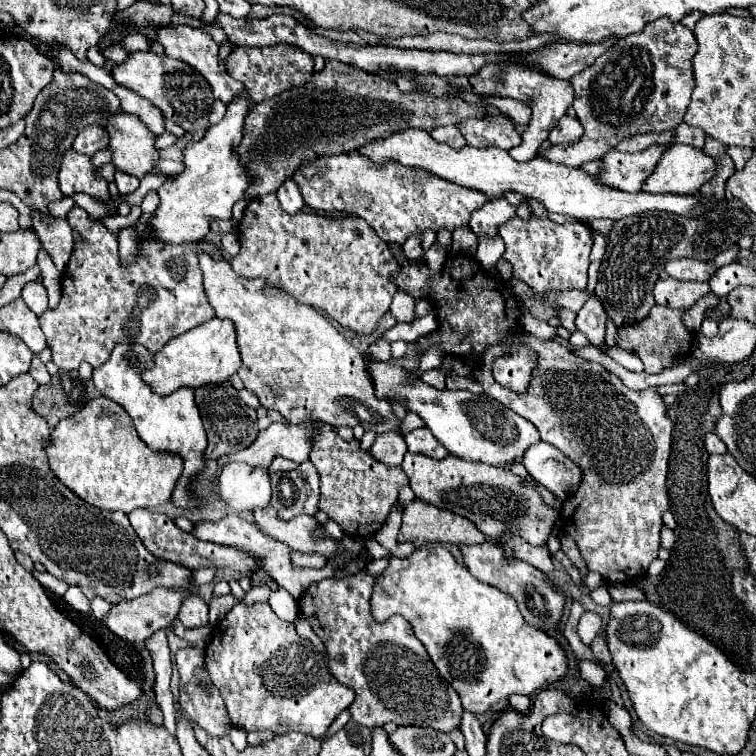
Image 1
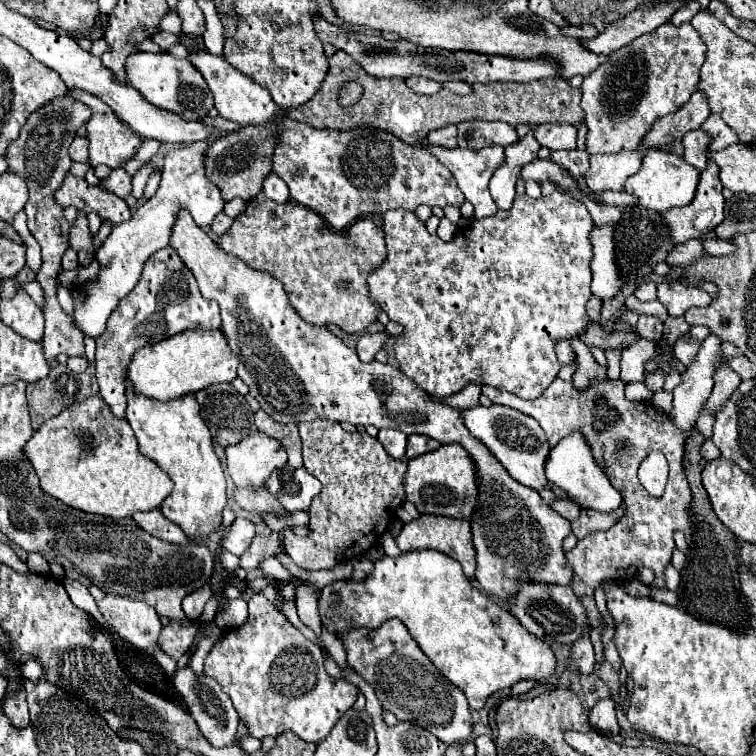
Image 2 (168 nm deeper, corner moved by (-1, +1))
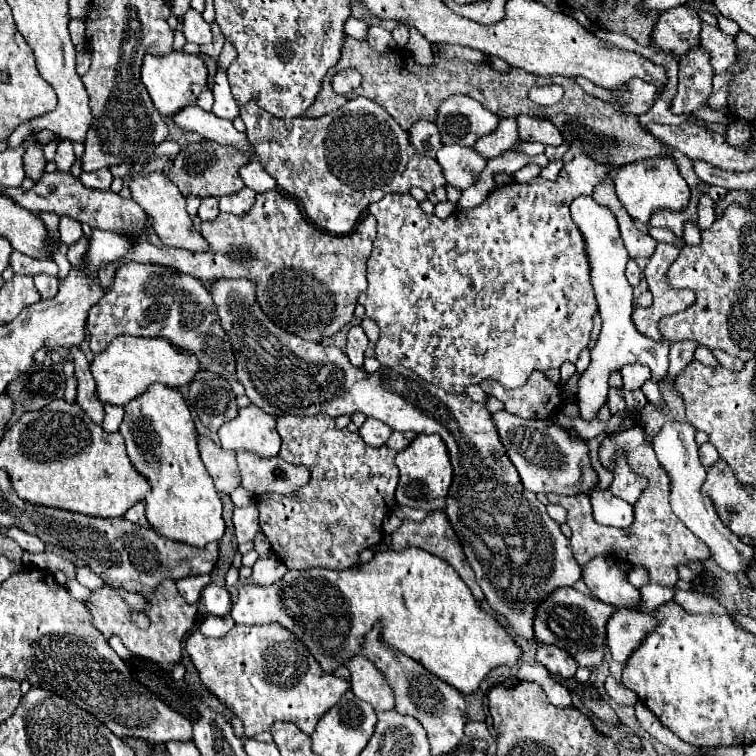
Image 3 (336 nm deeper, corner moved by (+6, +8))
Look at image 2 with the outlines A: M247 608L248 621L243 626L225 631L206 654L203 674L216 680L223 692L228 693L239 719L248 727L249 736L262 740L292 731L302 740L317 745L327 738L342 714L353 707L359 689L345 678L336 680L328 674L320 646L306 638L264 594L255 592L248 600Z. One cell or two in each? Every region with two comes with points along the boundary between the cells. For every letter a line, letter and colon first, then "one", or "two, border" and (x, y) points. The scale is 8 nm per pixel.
A: one

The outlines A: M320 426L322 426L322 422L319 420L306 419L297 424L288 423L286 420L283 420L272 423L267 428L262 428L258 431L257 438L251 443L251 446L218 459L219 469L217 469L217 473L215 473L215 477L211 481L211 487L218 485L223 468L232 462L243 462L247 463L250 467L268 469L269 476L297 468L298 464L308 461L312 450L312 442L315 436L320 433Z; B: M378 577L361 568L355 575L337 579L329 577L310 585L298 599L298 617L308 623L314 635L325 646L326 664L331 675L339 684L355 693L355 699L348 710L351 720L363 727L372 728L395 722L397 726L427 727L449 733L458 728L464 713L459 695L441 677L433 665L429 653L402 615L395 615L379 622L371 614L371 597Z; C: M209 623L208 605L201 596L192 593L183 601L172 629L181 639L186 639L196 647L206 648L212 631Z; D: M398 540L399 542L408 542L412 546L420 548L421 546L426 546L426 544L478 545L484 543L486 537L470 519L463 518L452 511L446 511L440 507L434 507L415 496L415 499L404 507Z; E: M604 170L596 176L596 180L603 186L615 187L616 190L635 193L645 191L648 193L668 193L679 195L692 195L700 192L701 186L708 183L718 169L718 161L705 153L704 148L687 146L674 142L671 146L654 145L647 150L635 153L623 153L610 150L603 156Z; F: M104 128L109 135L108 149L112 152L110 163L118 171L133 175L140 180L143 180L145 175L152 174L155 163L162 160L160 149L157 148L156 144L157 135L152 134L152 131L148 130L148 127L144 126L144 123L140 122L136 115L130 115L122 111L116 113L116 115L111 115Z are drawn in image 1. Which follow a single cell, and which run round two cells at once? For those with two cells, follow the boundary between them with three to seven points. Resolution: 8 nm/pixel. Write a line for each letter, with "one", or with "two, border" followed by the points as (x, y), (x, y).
A: two, border (297, 464), (278, 455), (268, 468)
B: one
C: two, border (176, 620), (188, 628), (208, 625)
D: one
E: two, border (669, 146), (642, 183), (642, 189)
F: one

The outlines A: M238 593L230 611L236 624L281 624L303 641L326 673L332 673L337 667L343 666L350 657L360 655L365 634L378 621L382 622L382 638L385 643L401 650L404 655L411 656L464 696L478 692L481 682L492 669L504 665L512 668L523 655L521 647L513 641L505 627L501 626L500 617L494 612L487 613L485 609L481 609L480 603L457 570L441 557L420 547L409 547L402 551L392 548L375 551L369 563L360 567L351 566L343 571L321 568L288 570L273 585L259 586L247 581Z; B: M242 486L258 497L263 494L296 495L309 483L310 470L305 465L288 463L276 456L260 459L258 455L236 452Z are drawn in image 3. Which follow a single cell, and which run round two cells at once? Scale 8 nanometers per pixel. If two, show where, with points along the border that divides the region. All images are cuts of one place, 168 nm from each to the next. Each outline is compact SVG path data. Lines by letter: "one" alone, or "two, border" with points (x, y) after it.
A: one
B: one

